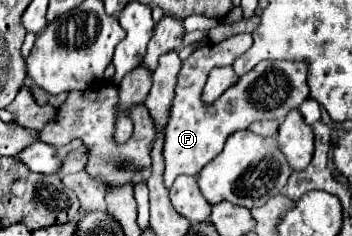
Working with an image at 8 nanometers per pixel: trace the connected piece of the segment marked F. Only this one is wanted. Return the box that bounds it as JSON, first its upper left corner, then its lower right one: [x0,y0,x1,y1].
[162,34,310,188]

